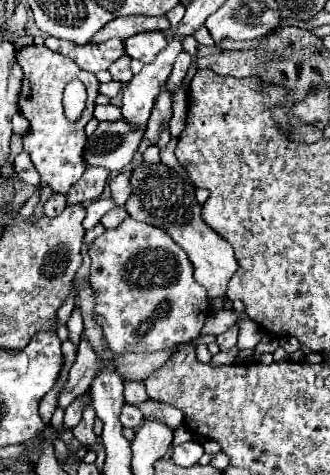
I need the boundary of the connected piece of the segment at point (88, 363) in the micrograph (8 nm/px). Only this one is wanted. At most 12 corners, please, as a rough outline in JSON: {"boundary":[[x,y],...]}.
{"boundary":[[81,334],[77,360],[59,406],[67,408],[89,390],[101,368],[99,356]]}

